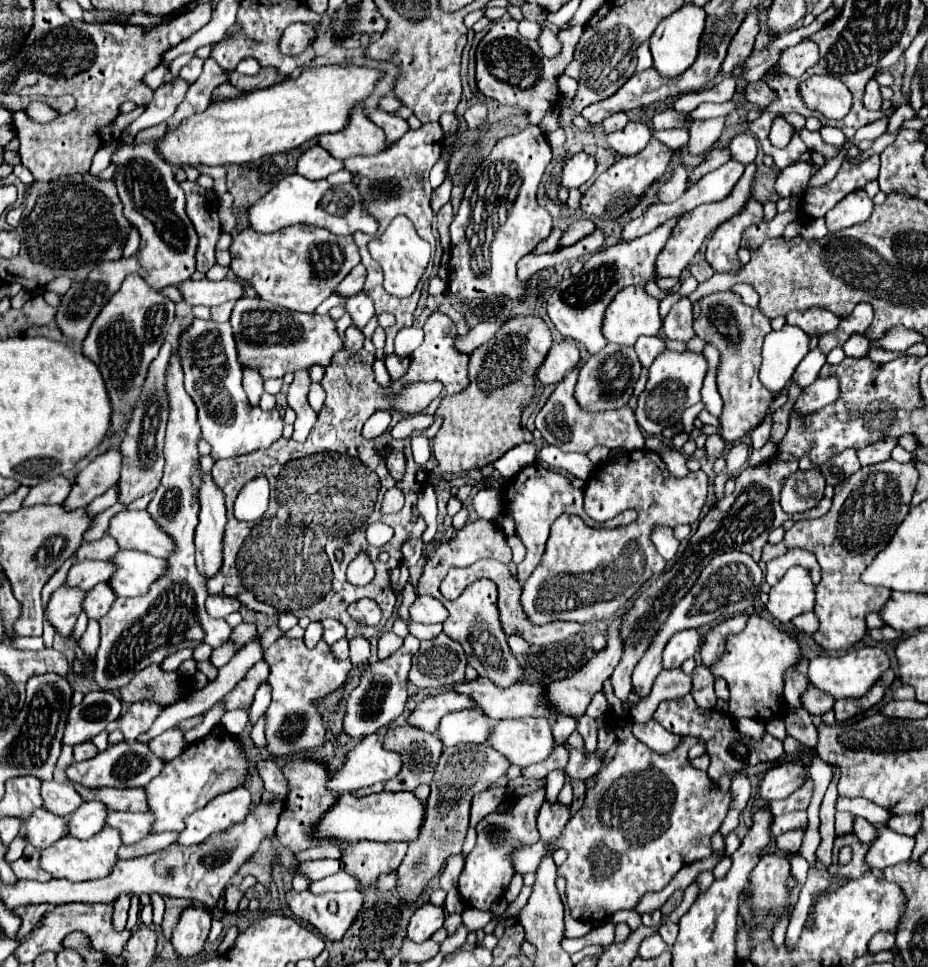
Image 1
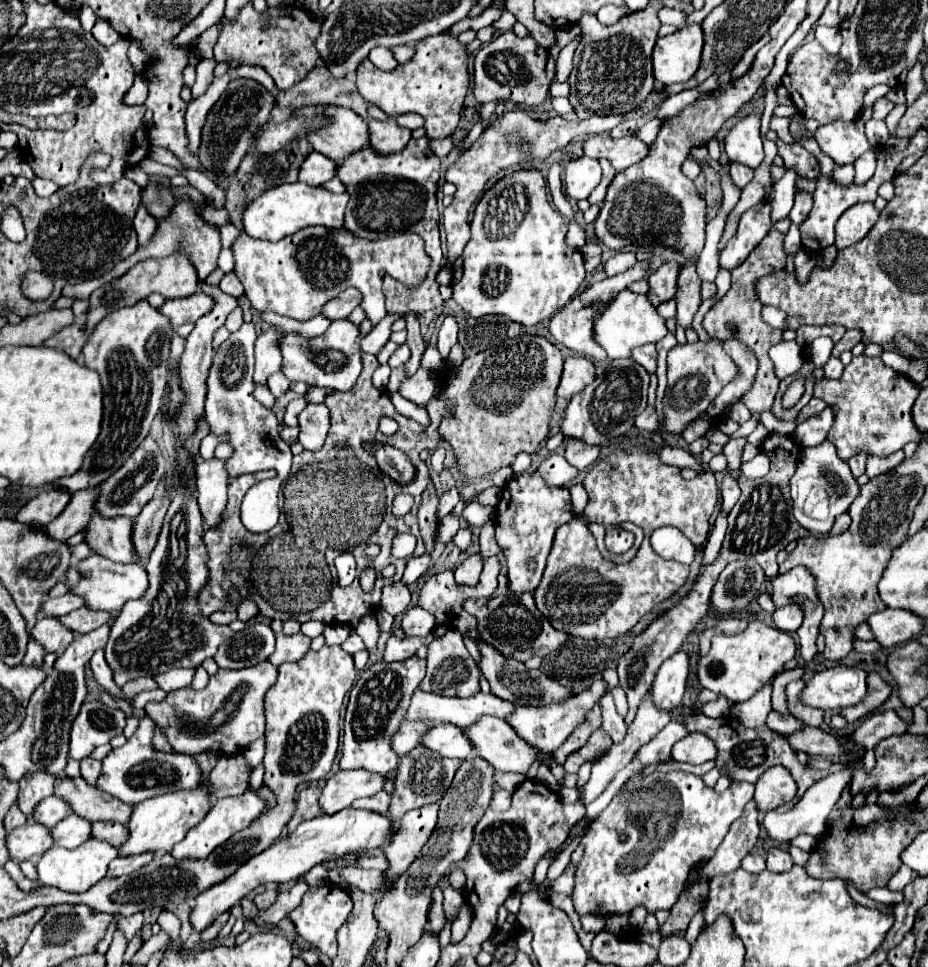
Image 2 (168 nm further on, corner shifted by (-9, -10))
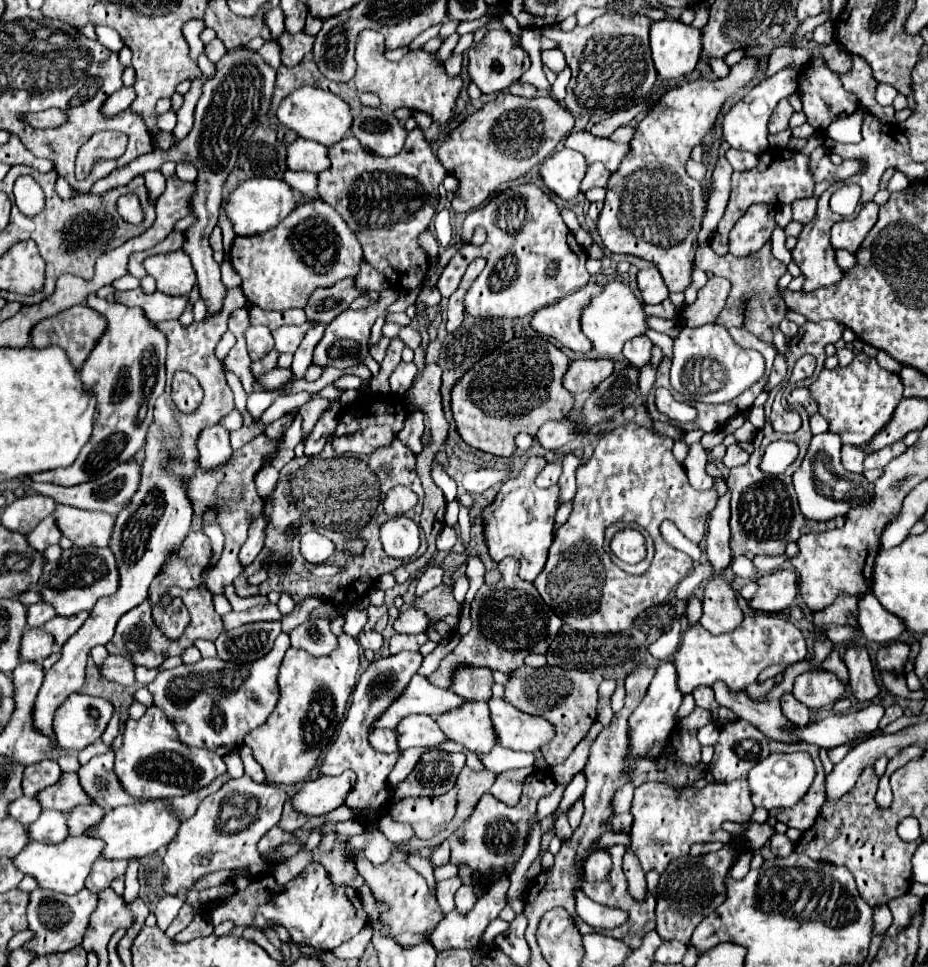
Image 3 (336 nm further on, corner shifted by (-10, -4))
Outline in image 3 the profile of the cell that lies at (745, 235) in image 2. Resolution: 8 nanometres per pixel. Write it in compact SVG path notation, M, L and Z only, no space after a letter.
M753 204L747 208L747 212L735 222L735 226L729 232L729 252L733 256L749 256L751 252L757 252L763 244L771 240L771 232L775 230L775 206L769 204Z

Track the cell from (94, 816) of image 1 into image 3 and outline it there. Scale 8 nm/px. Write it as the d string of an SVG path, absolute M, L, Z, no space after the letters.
M43 810L39 820L35 820L35 824L27 826L27 832L29 832L29 838L35 842L59 844L69 836L67 814L57 812L57 810Z

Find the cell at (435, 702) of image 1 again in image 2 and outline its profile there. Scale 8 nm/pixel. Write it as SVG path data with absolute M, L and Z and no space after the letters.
M402 722L400 730L394 734L392 738L392 748L398 756L408 754L412 748L418 746L418 734L426 734L426 730L430 730L430 726L434 726L432 722Z

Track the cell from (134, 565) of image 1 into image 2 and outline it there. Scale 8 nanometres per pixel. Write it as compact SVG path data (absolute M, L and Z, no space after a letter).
M92 554L90 558L76 562L66 572L66 580L70 584L70 590L74 594L80 594L86 598L86 606L92 610L120 610L120 606L126 600L138 600L146 592L148 586L148 574L142 564L118 564L110 562L108 558L102 558L100 554Z

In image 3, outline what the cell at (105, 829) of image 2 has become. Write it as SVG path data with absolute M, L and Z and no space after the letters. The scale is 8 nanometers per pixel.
M81 804L79 808L71 808L67 812L67 828L69 836L81 836L89 830L89 826L97 824L105 816L105 810L95 804Z

